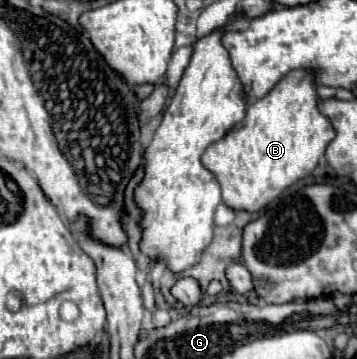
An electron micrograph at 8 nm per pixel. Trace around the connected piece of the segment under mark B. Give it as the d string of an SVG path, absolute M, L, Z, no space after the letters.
M291 70L291 74L285 74L267 96L247 104L247 114L243 122L237 124L237 132L233 128L225 138L211 144L201 162L215 174L225 206L235 212L257 212L291 184L309 176L333 138L335 130L329 118L317 108L313 72Z

